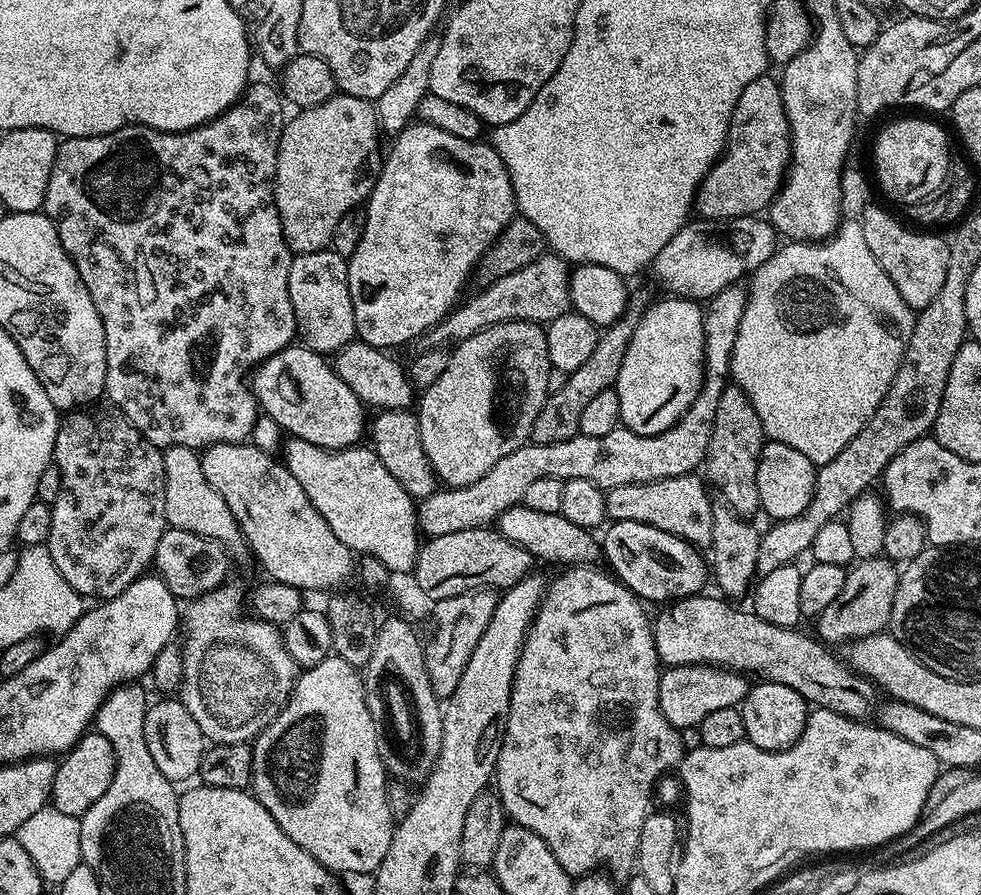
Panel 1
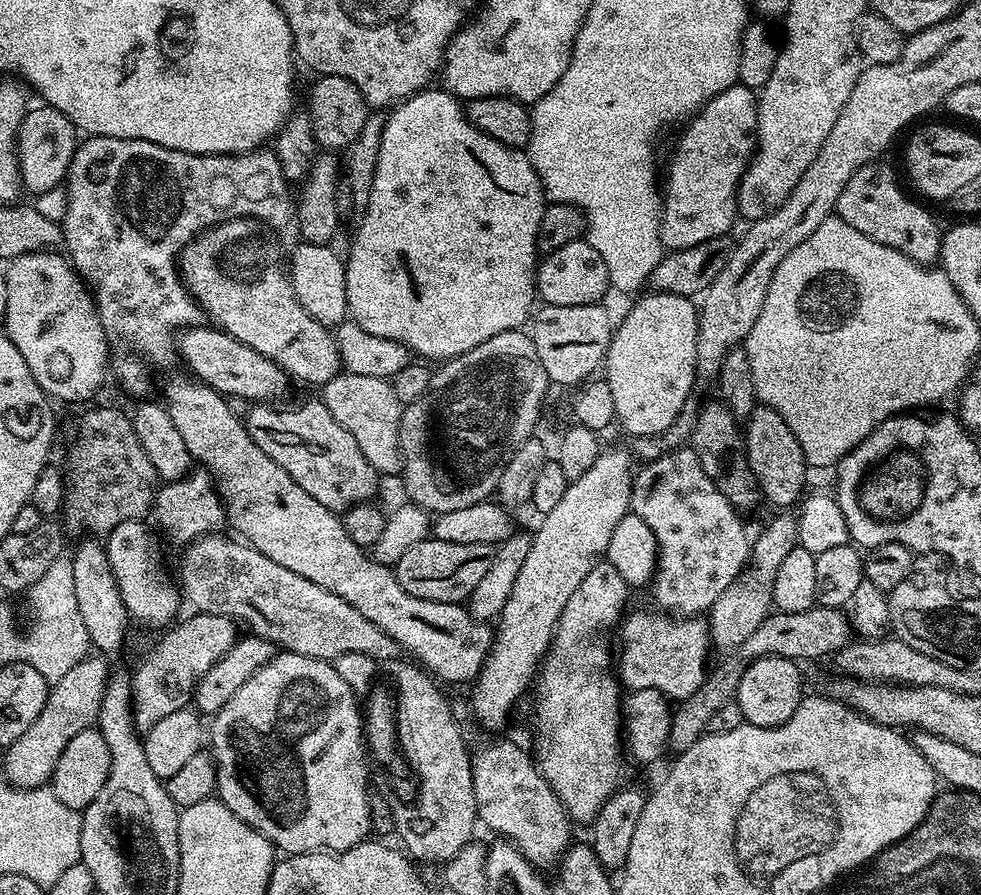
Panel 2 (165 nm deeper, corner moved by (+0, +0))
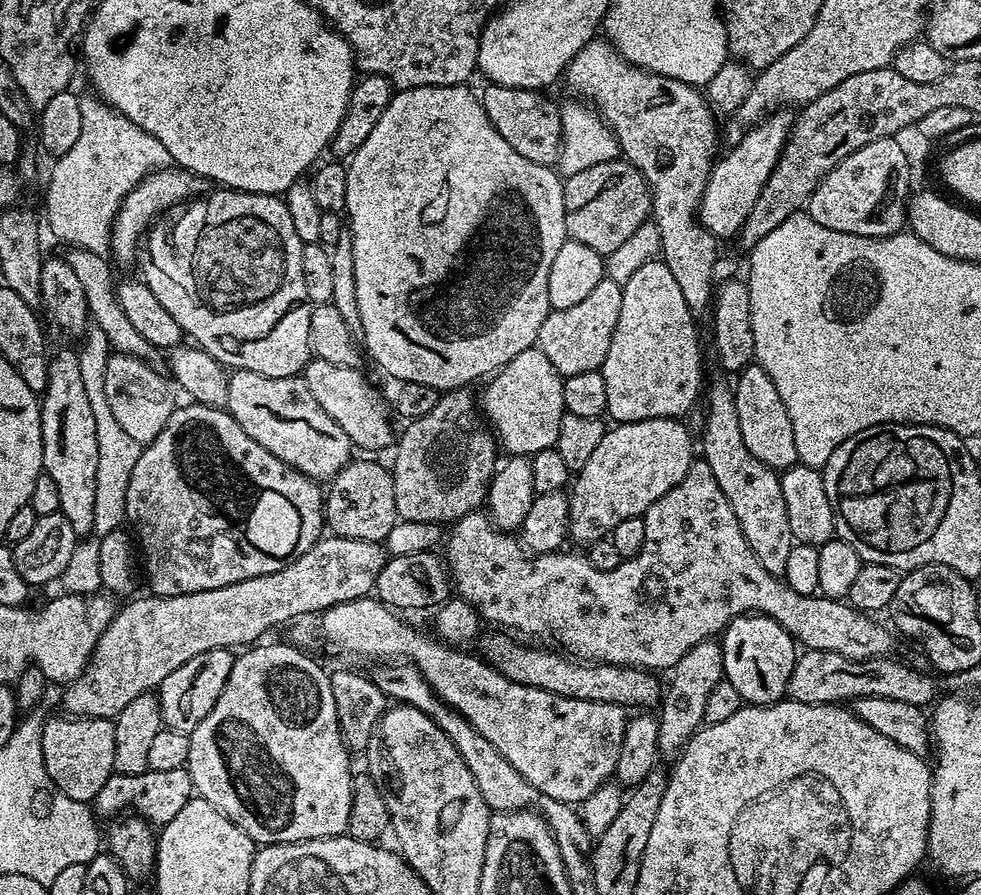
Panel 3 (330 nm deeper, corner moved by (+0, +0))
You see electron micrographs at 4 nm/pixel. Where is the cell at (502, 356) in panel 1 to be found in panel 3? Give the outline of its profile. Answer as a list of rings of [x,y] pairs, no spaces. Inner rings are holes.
[[[467,387],[445,391],[438,398],[438,402],[434,402],[434,406],[428,413],[422,414],[422,418],[407,421],[403,425],[404,433],[401,436],[399,433],[394,444],[396,457],[393,458],[392,464],[390,463],[394,505],[397,506],[399,519],[444,526],[477,511],[485,503],[488,485],[498,467],[498,459],[496,460],[498,441],[491,427],[480,428],[478,400],[477,397],[475,400],[468,392],[471,391]]]

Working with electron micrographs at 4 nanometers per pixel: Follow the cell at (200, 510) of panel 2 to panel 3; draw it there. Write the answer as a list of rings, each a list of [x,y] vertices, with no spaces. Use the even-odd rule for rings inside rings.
[[[185,402],[186,404],[173,407],[170,422],[162,426],[162,434],[154,438],[154,442],[143,445],[140,449],[138,462],[134,462],[134,470],[130,470],[130,486],[126,486],[125,521],[134,533],[135,543],[138,545],[139,555],[142,557],[142,572],[148,575],[148,584],[153,596],[181,596],[194,594],[202,590],[218,590],[222,586],[230,586],[234,582],[246,582],[250,578],[258,578],[262,574],[274,574],[282,570],[290,562],[302,558],[310,546],[321,539],[325,531],[325,493],[317,481],[311,480],[306,474],[294,470],[286,462],[274,458],[224,408],[215,408],[210,405]]]

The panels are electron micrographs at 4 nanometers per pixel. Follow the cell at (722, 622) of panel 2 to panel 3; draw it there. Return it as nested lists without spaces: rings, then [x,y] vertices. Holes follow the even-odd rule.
[[[715,639],[703,640],[698,646],[686,650],[670,669],[669,676],[672,677],[668,684],[666,680],[658,705],[658,746],[665,757],[675,757],[684,751],[688,740],[704,724],[706,697],[724,679],[724,659],[719,643]]]

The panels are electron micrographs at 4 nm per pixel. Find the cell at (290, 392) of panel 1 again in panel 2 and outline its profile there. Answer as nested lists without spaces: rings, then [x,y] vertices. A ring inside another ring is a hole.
[[[193,326],[183,329],[178,336],[178,356],[189,373],[201,384],[210,385],[225,397],[240,396],[249,402],[276,402],[290,385],[288,375],[270,358],[250,350],[238,338],[220,331],[215,326]]]

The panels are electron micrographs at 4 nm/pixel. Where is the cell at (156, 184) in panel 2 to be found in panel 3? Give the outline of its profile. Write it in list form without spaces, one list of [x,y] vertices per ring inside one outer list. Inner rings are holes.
[[[179,166],[157,168],[149,176],[141,178],[128,193],[127,198],[120,203],[119,210],[116,211],[116,221],[112,224],[111,255],[113,257],[116,255],[120,260],[130,259],[135,254],[136,247],[139,244],[141,247],[142,237],[149,227],[148,216],[162,211],[163,208],[170,207],[171,204],[176,204],[175,206],[183,205],[185,202],[207,193],[209,188],[209,181],[205,180],[203,176],[193,176],[192,173],[185,172]]]

